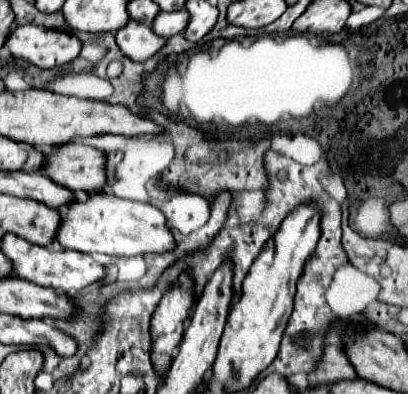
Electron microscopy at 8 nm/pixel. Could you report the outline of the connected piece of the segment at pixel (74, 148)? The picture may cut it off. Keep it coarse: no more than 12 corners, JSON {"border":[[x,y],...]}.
{"border":[[62,143],[40,167],[76,193],[104,185],[100,149]]}

